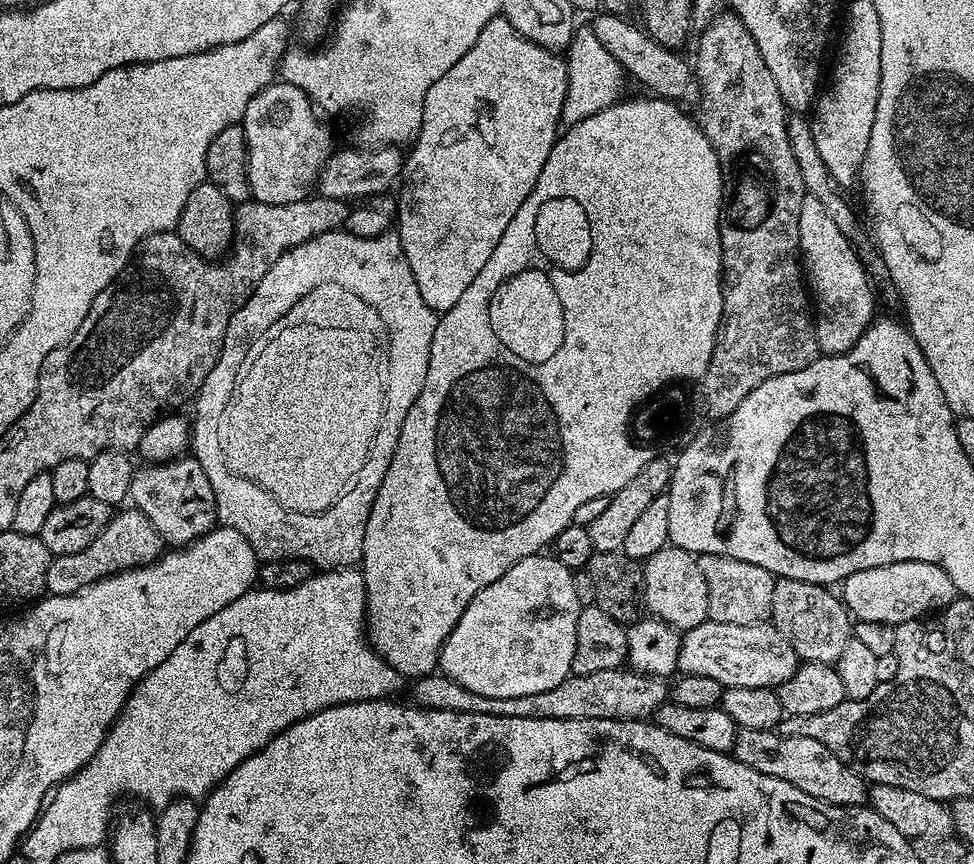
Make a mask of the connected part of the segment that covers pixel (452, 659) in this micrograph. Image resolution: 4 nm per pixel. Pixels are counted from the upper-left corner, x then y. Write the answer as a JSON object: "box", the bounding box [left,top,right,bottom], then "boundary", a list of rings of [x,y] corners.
{"box":[439,554,581,698],"boundary":[[[537,554],[530,558],[522,558],[522,562],[510,566],[510,570],[506,570],[506,574],[502,574],[502,578],[498,578],[498,582],[490,582],[490,586],[486,586],[486,590],[474,594],[470,606],[466,606],[462,618],[458,618],[458,626],[454,626],[454,630],[450,632],[450,638],[446,638],[446,642],[442,646],[439,671],[443,675],[449,676],[454,682],[466,686],[466,690],[474,690],[474,694],[482,694],[486,698],[522,698],[526,694],[542,694],[542,690],[554,690],[554,686],[558,686],[558,682],[573,675],[572,663],[578,634],[578,614],[581,610],[578,596],[575,594],[573,573],[573,569],[562,566],[562,562],[558,562],[555,555],[552,554]]]}

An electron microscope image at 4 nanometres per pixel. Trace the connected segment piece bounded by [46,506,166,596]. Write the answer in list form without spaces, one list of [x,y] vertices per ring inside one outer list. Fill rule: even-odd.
[[[134,506],[125,507],[113,515],[112,521],[86,546],[86,550],[78,550],[78,554],[53,556],[46,570],[46,592],[49,596],[69,596],[82,591],[107,576],[116,572],[127,572],[130,568],[143,568],[160,559],[165,551],[164,539],[150,526],[150,518],[142,514]],[[128,508],[128,509],[127,509]],[[124,511],[125,512],[120,512]]]

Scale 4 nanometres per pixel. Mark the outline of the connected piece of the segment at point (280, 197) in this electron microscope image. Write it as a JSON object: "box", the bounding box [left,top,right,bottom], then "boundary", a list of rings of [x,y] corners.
{"box":[242,82,334,204],"boundary":[[[273,82],[266,85],[254,98],[250,98],[250,106],[246,106],[242,127],[246,134],[251,199],[255,203],[289,204],[309,199],[311,192],[308,191],[317,187],[322,166],[326,166],[334,151],[332,132],[319,118],[321,119],[312,99],[293,84]]]}

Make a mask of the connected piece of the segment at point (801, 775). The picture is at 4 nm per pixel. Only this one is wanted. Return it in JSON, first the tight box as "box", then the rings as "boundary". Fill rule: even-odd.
{"box":[731,729,869,806],"boundary":[[[739,729],[731,755],[736,757],[742,766],[750,766],[750,770],[758,770],[758,774],[770,774],[770,778],[782,778],[798,790],[818,798],[822,802],[830,802],[838,806],[863,805],[868,800],[869,785],[838,754],[830,754],[822,742],[814,742],[814,738],[805,736],[781,736],[779,731]]]}

